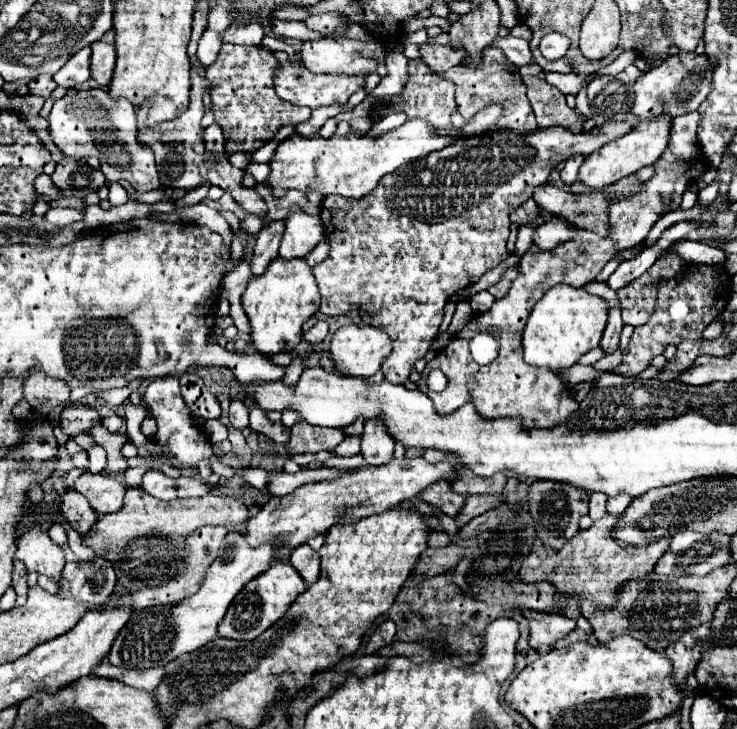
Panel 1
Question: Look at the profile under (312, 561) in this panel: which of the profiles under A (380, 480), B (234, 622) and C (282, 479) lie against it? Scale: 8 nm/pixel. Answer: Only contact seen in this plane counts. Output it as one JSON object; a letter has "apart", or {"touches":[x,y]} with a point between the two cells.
{"A":{"touches":[294,548]},"B":{"touches":[297,572]},"C":"apart"}

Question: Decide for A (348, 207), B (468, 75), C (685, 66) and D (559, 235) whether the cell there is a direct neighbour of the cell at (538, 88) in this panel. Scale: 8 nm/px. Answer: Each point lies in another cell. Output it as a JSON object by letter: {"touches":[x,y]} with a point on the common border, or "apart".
{"A":{"touches":[563,127]},"B":{"touches":[530,103]},"C":"apart","D":"apart"}

